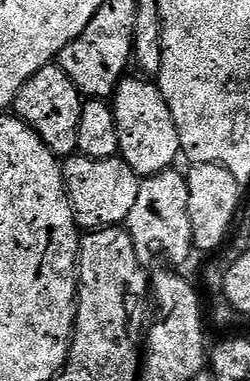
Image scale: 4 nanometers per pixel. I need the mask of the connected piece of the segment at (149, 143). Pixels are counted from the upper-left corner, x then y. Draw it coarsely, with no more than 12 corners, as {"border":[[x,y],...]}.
{"border":[[123,77],[114,92],[118,152],[140,179],[182,151],[153,80]]}

